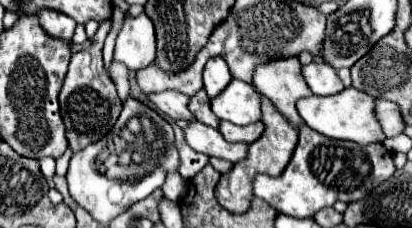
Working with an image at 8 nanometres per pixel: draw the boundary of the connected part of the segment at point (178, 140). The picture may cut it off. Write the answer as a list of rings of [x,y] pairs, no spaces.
[[[173,124],[175,128],[175,146],[179,150],[179,156],[181,156],[181,166],[179,166],[179,174],[187,180],[191,176],[195,176],[207,162],[209,162],[209,156],[201,154],[201,152],[195,152],[187,142],[185,142],[185,136],[183,136],[183,130]]]

